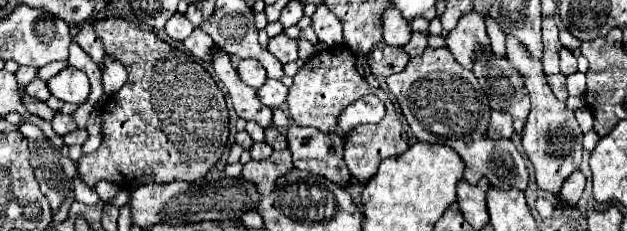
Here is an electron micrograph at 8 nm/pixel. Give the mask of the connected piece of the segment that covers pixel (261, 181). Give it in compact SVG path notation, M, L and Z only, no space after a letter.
M285 149L285 151L273 151L273 155L263 161L249 161L243 167L243 177L249 179L251 183L259 185L257 189L263 195L267 195L267 193L271 193L271 189L275 189L275 181L291 169L293 169L291 151Z

